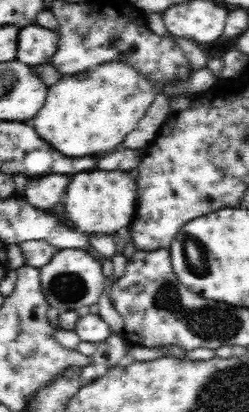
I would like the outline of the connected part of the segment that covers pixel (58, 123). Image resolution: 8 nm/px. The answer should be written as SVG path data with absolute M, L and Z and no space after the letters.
M122 60L102 62L74 75L62 75L47 88L42 108L30 119L38 134L66 156L108 154L116 150L126 135L152 106L159 87L150 75Z

